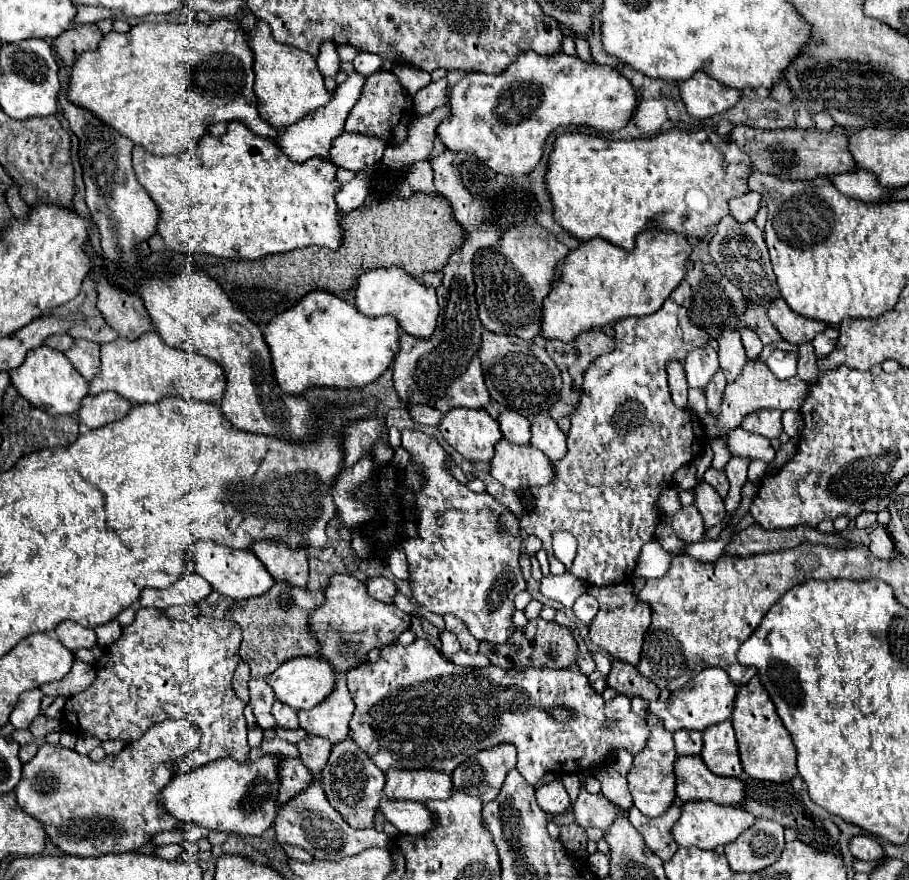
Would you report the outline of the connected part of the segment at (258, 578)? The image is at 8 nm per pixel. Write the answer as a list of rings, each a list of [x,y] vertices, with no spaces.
[[[197,542],[195,546],[191,546],[191,556],[193,556],[193,560],[189,560],[191,570],[195,570],[201,578],[205,578],[211,584],[211,588],[223,596],[235,600],[255,598],[255,596],[263,596],[275,584],[263,562],[253,552],[233,550],[215,542]]]

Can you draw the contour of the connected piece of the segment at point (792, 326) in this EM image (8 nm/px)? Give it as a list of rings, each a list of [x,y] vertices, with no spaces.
[[[777,298],[769,306],[769,320],[777,326],[777,330],[781,332],[781,336],[789,344],[805,344],[805,342],[811,342],[817,334],[821,334],[827,328],[825,322],[811,320],[811,318],[805,318],[805,316],[795,314],[787,306],[787,302],[783,298]]]

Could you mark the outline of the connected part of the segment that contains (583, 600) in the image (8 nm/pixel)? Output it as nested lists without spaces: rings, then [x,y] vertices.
[[[583,594],[583,596],[579,596],[577,602],[573,604],[573,612],[575,612],[575,616],[577,616],[583,624],[589,626],[589,622],[591,622],[591,620],[597,616],[597,612],[599,612],[599,604],[597,604],[597,600],[595,600],[593,596]]]

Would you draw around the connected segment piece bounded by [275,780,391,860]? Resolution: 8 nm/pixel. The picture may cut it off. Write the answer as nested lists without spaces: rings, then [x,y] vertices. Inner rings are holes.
[[[313,780],[303,792],[293,796],[287,804],[277,808],[277,818],[275,818],[275,844],[283,848],[285,844],[289,846],[301,846],[303,850],[311,852],[317,860],[339,860],[345,856],[353,856],[363,852],[365,848],[377,846],[377,848],[387,848],[391,838],[385,832],[379,832],[375,828],[365,828],[365,830],[353,830],[349,828],[343,818],[335,812],[335,808],[327,802],[323,788],[317,780]]]

